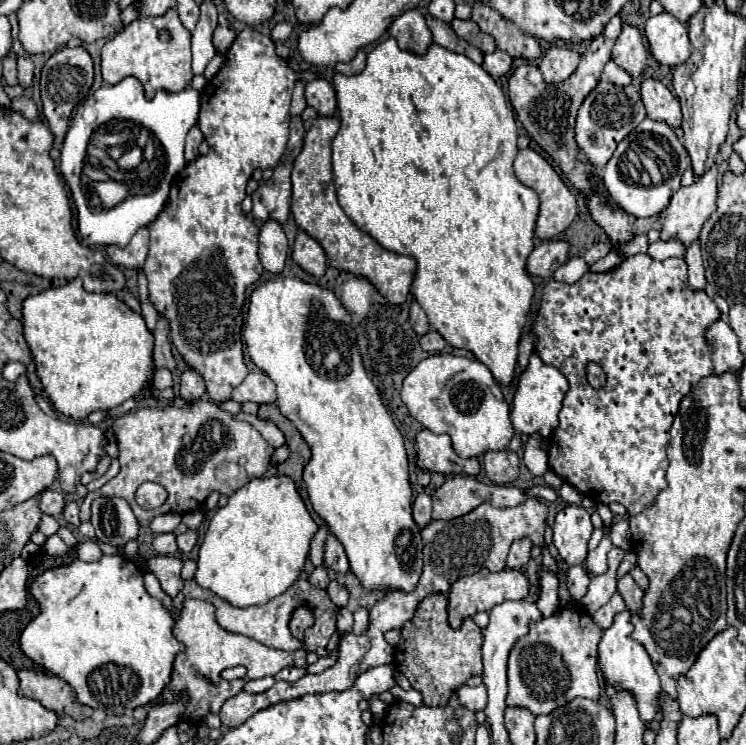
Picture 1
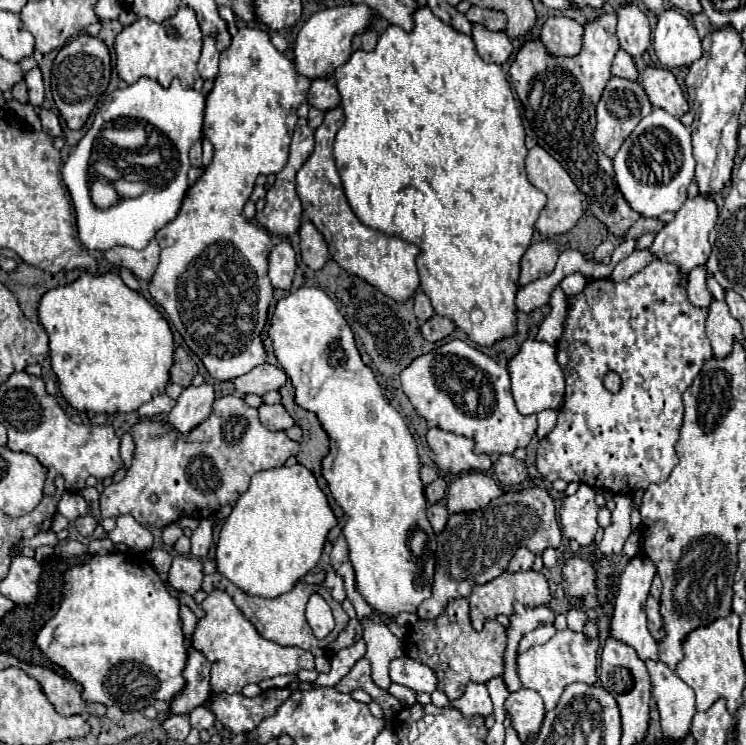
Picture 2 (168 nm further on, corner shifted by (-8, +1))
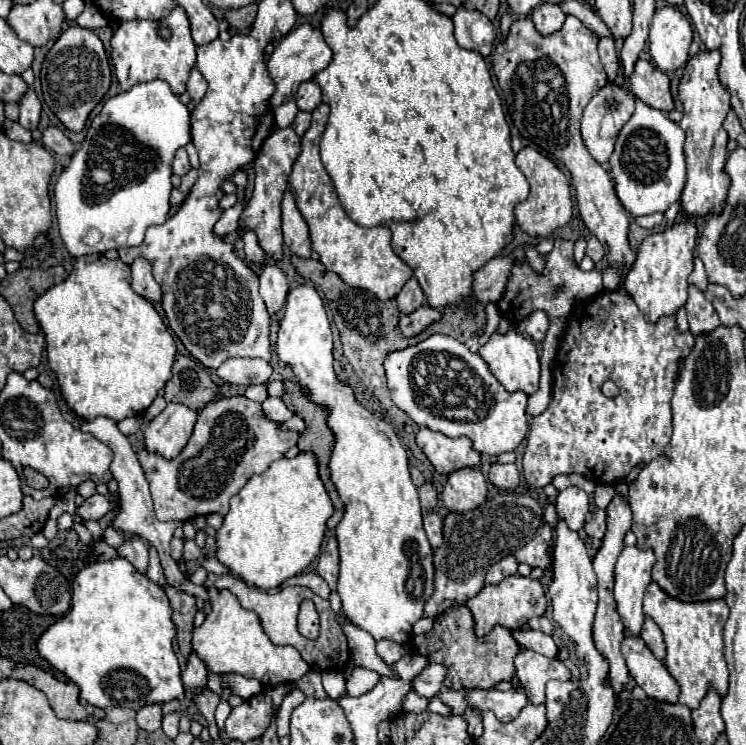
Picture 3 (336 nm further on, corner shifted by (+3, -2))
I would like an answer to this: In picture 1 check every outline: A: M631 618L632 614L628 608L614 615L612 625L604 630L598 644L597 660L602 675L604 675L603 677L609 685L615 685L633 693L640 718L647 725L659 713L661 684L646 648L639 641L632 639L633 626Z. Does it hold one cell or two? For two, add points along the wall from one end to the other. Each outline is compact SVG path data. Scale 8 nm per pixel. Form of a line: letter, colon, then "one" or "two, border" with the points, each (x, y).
A: one

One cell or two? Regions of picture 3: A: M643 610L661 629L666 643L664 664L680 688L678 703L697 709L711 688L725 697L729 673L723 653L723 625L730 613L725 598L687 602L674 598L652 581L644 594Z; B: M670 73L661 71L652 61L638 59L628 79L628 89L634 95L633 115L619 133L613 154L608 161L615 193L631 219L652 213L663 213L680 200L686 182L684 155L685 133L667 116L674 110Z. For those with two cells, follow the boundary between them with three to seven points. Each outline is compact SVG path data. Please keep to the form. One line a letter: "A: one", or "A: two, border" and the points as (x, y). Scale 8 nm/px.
A: one
B: two, border (634, 98), (636, 97), (666, 114)

